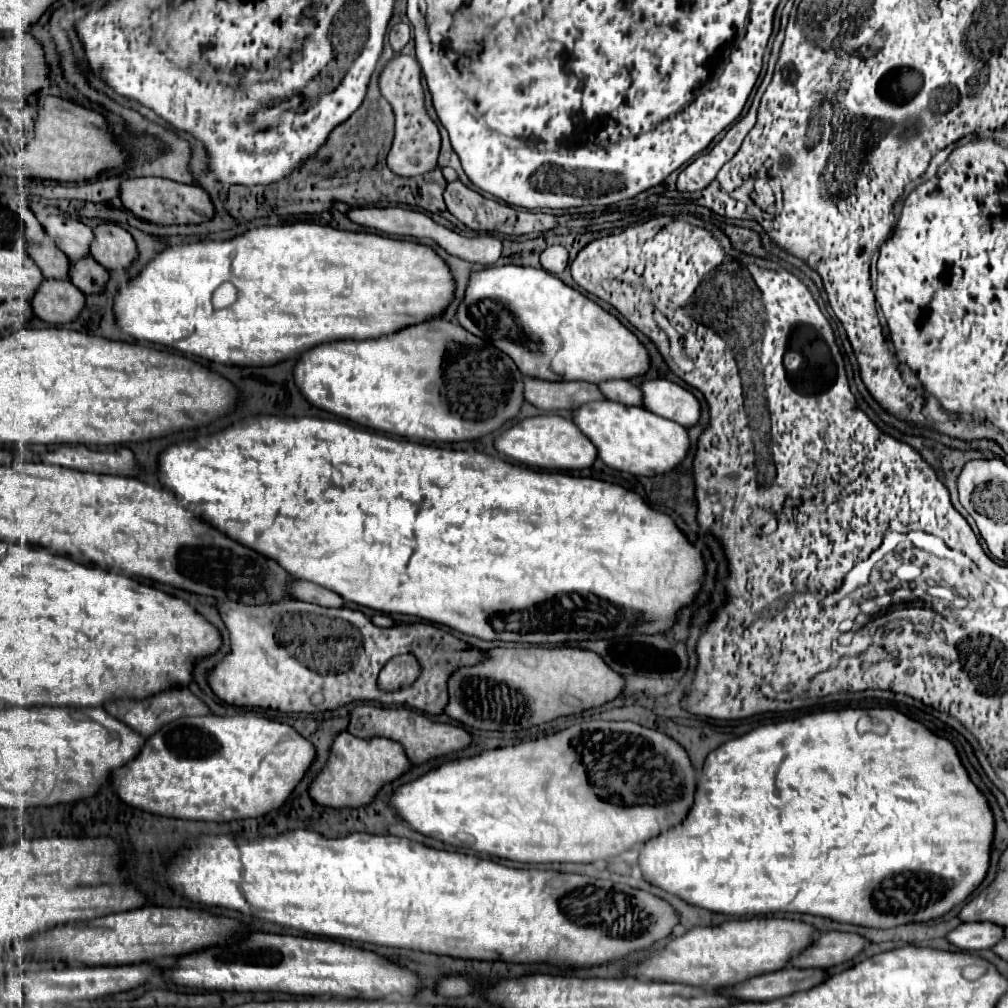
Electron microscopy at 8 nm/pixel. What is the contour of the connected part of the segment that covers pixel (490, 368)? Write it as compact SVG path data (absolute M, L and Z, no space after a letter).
M434 317L416 325L408 325L400 331L376 337L376 339L362 339L362 341L328 341L322 345L316 345L308 351L304 351L294 367L294 383L298 385L300 393L318 409L324 409L328 413L334 413L342 419L348 419L352 423L358 423L362 427L374 429L374 431L382 431L382 433L390 433L390 435L398 435L398 437L406 437L410 441L464 441L464 439L478 439L486 433L496 431L502 423L506 423L508 419L512 419L522 403L522 375L518 371L518 367L514 365L514 361L502 353L500 349L496 349L492 343L486 343L484 339L468 333L462 325L446 321L442 317Z

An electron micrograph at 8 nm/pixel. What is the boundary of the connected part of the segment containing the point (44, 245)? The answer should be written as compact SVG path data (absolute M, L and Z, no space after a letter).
M40 241L36 245L28 245L28 255L40 267L44 277L54 279L68 279L68 265L70 259L50 241Z

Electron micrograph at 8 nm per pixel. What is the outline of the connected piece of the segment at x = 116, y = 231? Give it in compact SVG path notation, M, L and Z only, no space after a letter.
M100 223L94 229L90 255L106 269L122 269L136 259L136 243L132 235L116 223Z

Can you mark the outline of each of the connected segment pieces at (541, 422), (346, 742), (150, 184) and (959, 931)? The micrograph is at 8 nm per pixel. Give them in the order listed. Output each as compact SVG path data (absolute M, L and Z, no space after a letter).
M536 415L518 421L496 437L494 447L506 457L538 469L586 469L596 459L594 445L582 433L578 433L578 427L570 419L560 415Z
M348 731L336 733L328 763L318 771L308 787L308 795L326 807L360 807L372 801L380 785L400 777L410 767L410 761L400 743L386 737L368 737L360 739Z
M136 177L126 179L118 187L122 205L132 211L136 217L152 221L152 223L164 223L164 225L182 225L182 223L204 223L214 217L214 205L206 191L202 191L196 185L178 183L172 179L162 177Z
M960 923L946 939L962 951L980 951L990 949L1002 939L1004 929L994 923Z

